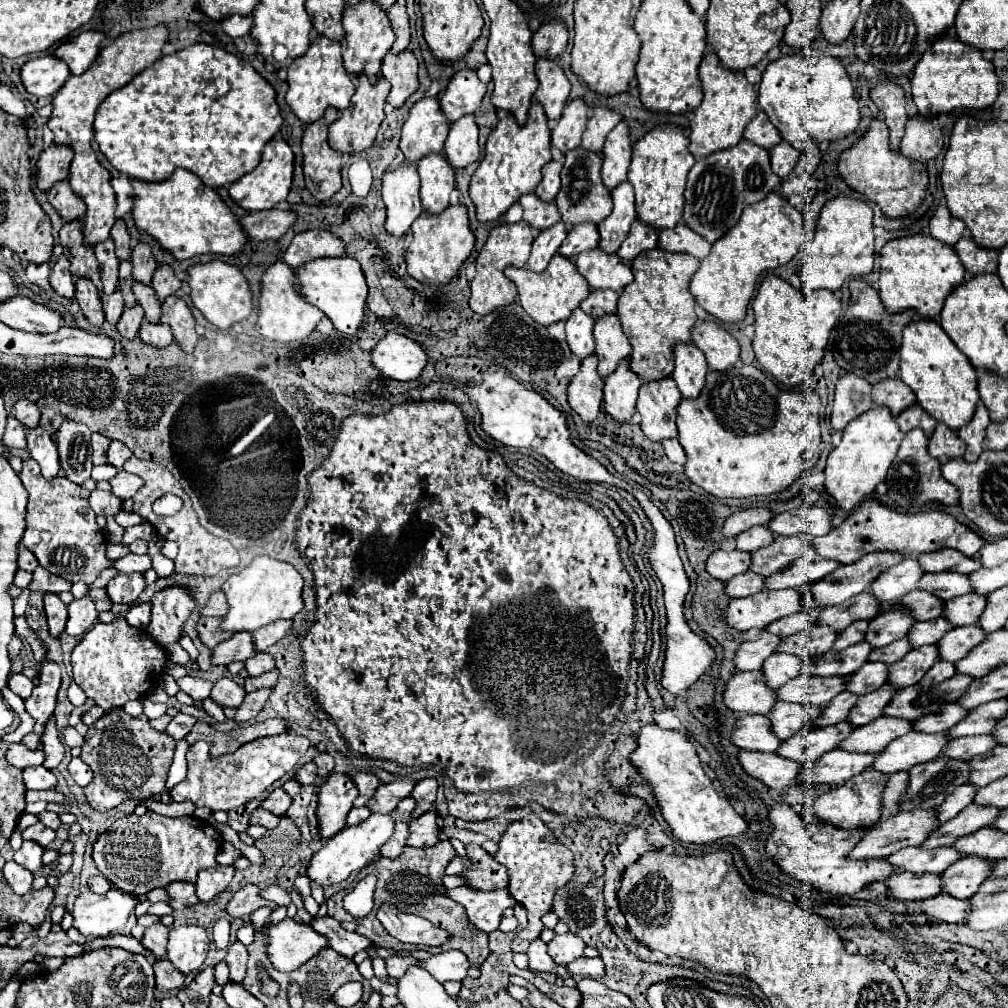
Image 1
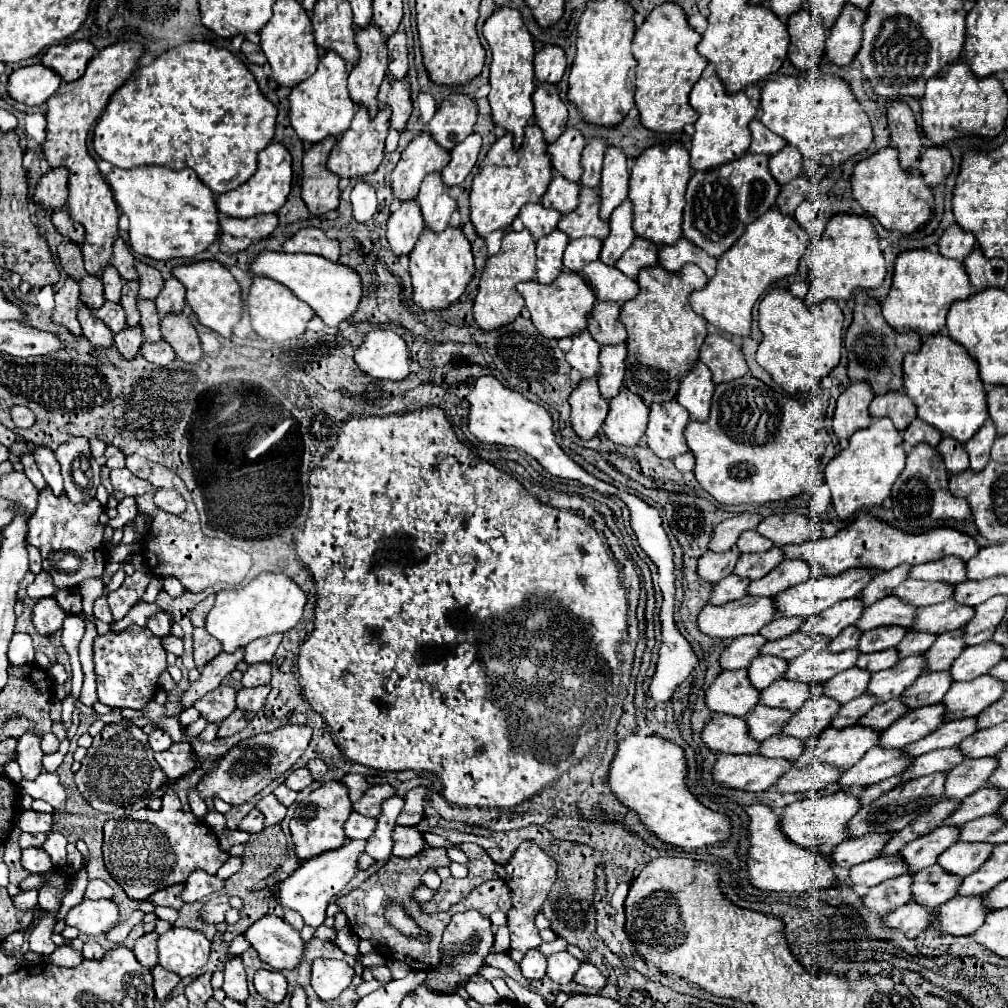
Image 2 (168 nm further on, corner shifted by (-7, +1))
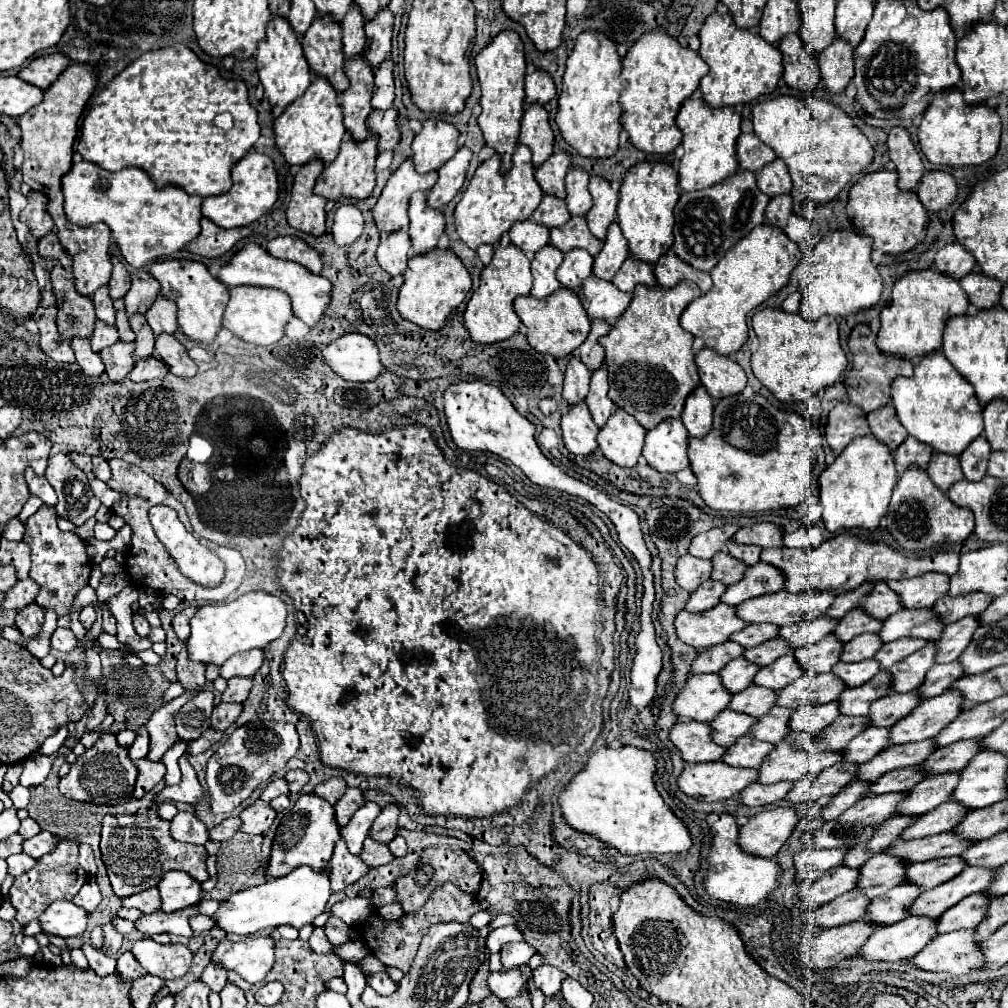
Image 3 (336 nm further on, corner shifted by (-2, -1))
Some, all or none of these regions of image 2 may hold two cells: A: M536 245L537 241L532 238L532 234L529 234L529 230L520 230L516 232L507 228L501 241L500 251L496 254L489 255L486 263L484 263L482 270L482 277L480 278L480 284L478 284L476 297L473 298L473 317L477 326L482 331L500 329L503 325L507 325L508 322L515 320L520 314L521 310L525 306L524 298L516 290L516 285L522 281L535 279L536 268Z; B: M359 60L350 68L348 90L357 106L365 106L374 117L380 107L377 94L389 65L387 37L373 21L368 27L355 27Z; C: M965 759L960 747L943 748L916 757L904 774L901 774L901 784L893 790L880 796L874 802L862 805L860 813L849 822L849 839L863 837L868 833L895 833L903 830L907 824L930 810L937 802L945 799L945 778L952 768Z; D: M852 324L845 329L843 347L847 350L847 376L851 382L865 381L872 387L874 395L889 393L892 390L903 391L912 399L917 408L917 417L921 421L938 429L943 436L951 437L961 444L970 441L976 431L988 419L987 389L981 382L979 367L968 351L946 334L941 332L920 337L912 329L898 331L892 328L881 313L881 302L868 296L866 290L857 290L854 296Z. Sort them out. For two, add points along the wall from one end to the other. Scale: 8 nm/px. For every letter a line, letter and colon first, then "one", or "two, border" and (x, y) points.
A: one
B: one
C: two, border (946, 773), (927, 773), (923, 776), (901, 781)
D: two, border (921, 337), (920, 345), (916, 351), (908, 352), (902, 358), (902, 389)

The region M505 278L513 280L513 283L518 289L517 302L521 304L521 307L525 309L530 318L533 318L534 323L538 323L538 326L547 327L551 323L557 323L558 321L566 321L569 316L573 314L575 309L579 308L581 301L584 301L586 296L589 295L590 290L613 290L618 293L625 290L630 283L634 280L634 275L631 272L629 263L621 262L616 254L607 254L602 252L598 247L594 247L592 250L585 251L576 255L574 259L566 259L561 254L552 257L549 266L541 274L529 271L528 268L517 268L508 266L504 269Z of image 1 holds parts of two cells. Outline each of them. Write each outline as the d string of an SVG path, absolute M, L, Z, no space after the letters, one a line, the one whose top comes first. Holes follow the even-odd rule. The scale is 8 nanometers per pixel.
M598 247L576 255L573 259L578 274L592 290L625 290L634 280L629 263L621 262L616 254L607 254Z
M561 254L552 257L549 266L541 274L529 271L528 268L508 266L504 269L505 278L513 280L518 289L517 302L525 309L538 326L547 327L551 323L566 321L579 308L581 301L589 295L590 288L575 267L573 259L566 259Z

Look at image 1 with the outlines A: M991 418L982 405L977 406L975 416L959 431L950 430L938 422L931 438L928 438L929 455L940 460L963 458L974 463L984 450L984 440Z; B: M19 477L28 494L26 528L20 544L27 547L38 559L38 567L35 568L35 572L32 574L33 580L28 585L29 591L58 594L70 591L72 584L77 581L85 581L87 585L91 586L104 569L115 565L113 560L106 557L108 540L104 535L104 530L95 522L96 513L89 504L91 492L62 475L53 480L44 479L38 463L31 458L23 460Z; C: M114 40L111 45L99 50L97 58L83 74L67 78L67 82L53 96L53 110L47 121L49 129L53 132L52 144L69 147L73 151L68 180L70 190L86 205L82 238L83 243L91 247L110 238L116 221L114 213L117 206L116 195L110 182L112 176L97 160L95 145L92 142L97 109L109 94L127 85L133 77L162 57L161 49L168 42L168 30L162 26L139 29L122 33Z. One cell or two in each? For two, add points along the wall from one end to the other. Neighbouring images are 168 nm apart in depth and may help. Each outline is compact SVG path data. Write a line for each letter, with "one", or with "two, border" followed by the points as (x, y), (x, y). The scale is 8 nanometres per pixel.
A: two, border (956, 431), (956, 434), (965, 445), (962, 457)
B: two, border (38, 566), (42, 566), (50, 573), (65, 578), (71, 584)
C: one

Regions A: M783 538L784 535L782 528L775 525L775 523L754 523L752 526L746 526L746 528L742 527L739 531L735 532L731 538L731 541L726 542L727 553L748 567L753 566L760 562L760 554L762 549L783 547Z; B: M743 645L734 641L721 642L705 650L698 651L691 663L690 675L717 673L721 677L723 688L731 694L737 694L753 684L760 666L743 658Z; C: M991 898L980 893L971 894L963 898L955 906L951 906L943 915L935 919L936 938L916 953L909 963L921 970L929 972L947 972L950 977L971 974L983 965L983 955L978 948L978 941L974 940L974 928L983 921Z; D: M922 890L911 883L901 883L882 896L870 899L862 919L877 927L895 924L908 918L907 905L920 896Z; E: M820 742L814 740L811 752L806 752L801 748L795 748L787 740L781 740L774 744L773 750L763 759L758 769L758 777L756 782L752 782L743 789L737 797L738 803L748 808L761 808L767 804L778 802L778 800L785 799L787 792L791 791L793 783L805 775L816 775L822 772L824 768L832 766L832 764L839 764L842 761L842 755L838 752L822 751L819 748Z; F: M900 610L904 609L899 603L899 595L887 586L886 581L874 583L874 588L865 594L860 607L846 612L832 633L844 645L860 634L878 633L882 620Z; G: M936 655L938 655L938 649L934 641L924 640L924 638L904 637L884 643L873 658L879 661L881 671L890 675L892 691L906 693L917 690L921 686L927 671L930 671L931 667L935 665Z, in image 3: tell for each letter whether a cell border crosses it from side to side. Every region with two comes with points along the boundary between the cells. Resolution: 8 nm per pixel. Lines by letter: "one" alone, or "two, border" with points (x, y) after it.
A: two, border (730, 541), (753, 544), (761, 549)
B: two, border (742, 657), (735, 657), (719, 671), (715, 672)
C: two, border (973, 930), (964, 928), (936, 935)
D: one
E: two, border (756, 781), (759, 783), (774, 783), (776, 781), (788, 780), (792, 783)
F: two, border (859, 607), (870, 615), (881, 621)
G: two, border (928, 643), (898, 662), (881, 669)

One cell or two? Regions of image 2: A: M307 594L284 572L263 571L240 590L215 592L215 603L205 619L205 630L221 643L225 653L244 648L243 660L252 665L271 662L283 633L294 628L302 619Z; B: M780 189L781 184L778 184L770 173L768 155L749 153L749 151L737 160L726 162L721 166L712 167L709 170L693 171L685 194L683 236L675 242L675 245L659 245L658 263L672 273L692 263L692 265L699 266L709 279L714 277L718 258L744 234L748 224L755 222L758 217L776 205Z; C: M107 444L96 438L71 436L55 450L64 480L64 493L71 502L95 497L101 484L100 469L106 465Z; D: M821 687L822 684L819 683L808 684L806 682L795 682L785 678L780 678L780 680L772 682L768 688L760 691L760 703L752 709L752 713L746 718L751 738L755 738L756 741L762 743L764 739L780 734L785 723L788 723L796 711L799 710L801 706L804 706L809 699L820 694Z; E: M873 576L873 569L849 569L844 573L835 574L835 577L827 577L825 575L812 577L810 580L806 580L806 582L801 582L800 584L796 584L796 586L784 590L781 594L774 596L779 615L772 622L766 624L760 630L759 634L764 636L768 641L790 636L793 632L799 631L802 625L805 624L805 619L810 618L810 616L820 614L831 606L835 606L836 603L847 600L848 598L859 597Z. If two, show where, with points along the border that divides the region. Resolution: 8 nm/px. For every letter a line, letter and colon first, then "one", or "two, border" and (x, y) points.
A: two, border (282, 633), (275, 632), (258, 637), (243, 647)
B: two, border (683, 236), (700, 248), (717, 259)
C: two, border (89, 439), (89, 450), (100, 467)
D: two, border (759, 704), (776, 706), (795, 712)
E: two, border (778, 615), (803, 616), (805, 618)

